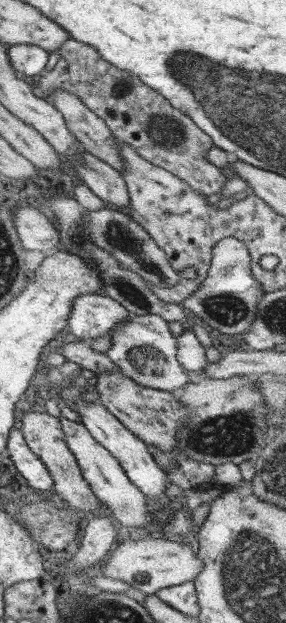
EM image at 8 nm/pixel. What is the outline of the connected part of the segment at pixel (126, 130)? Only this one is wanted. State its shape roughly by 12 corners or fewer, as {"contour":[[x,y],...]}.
{"contour":[[73,38],[44,73],[115,138],[205,196],[230,170],[187,113]]}

